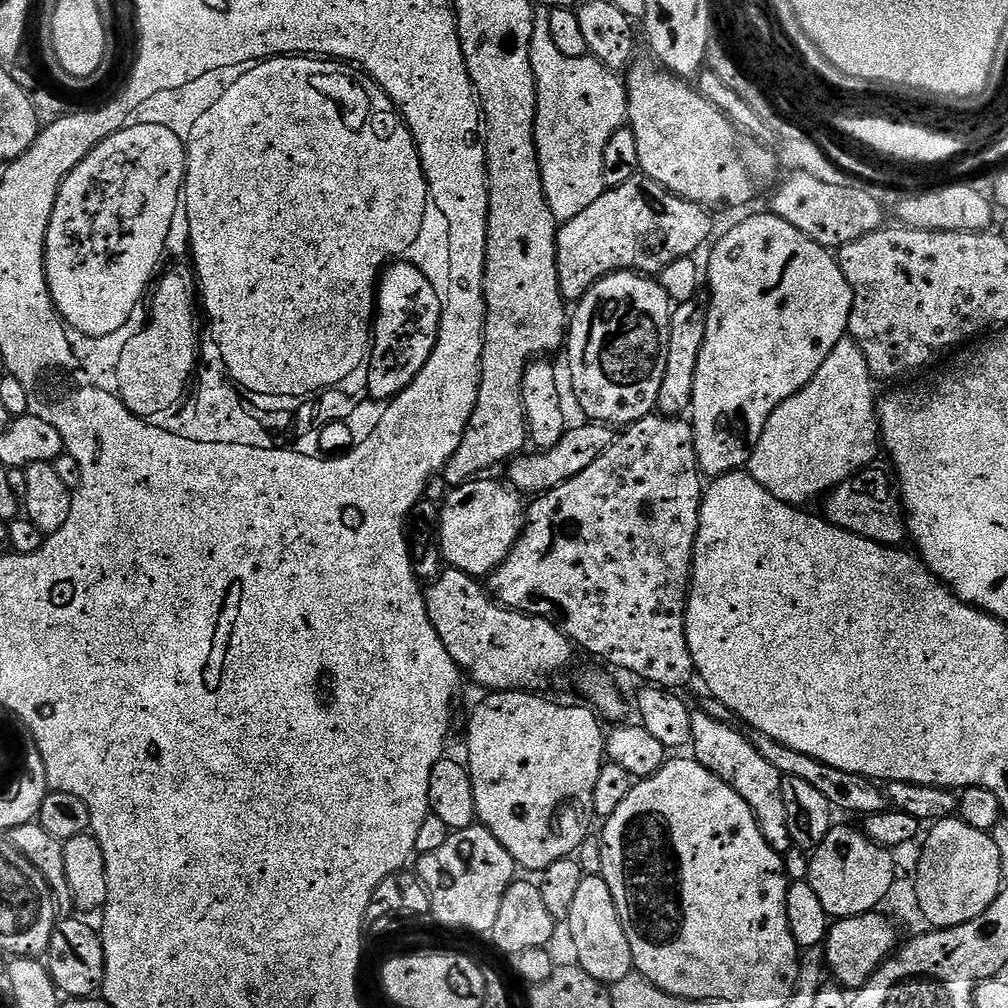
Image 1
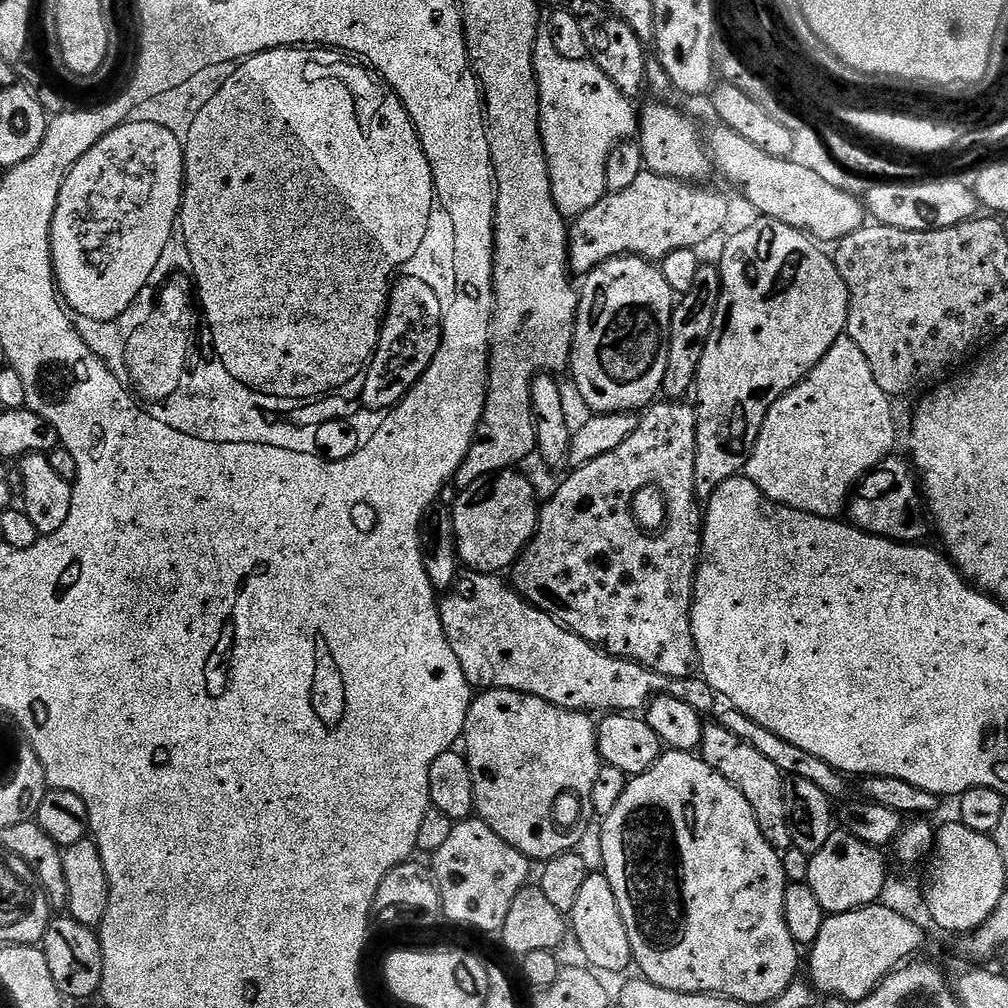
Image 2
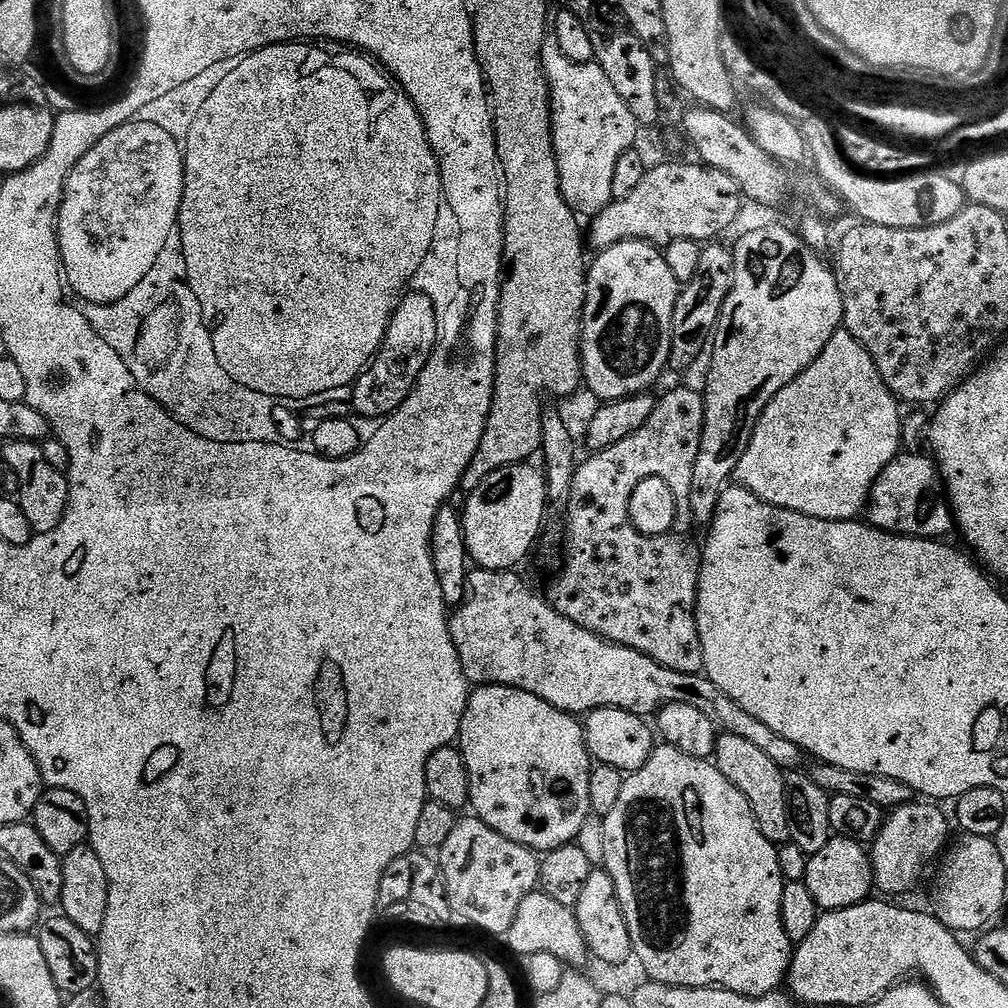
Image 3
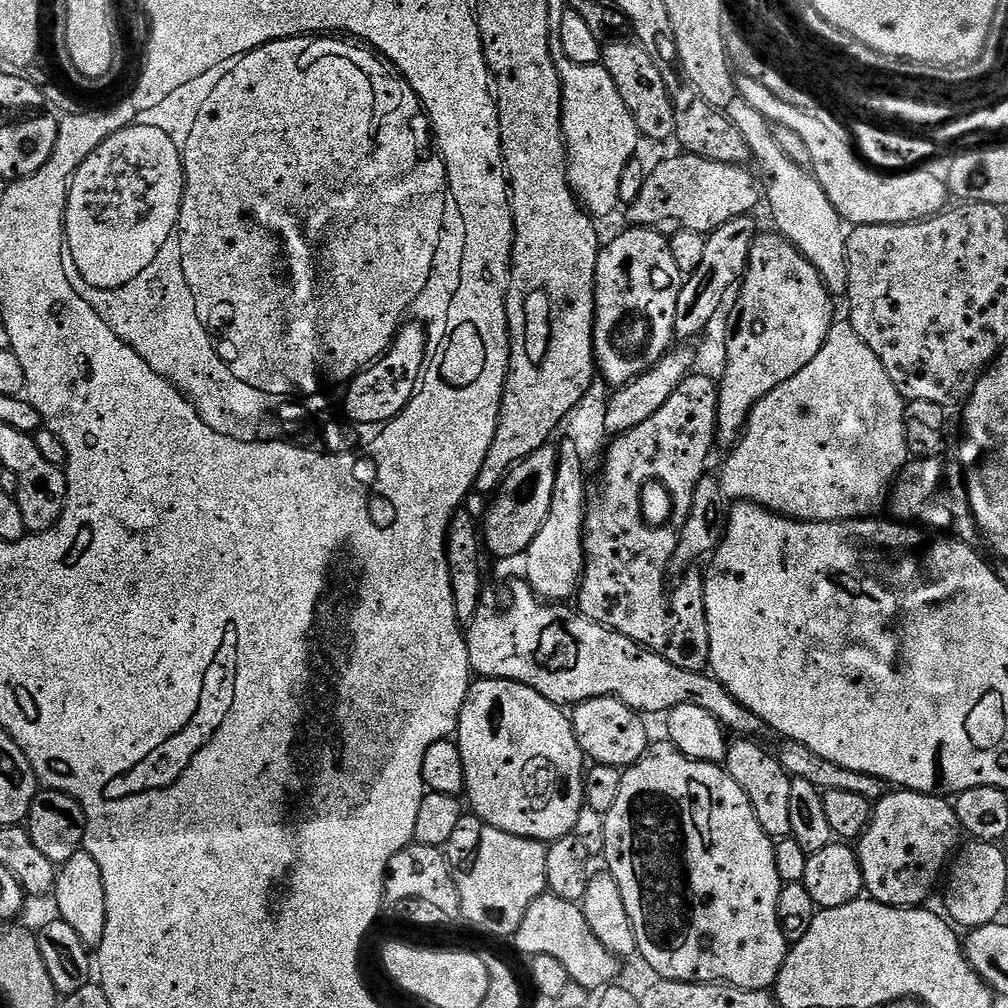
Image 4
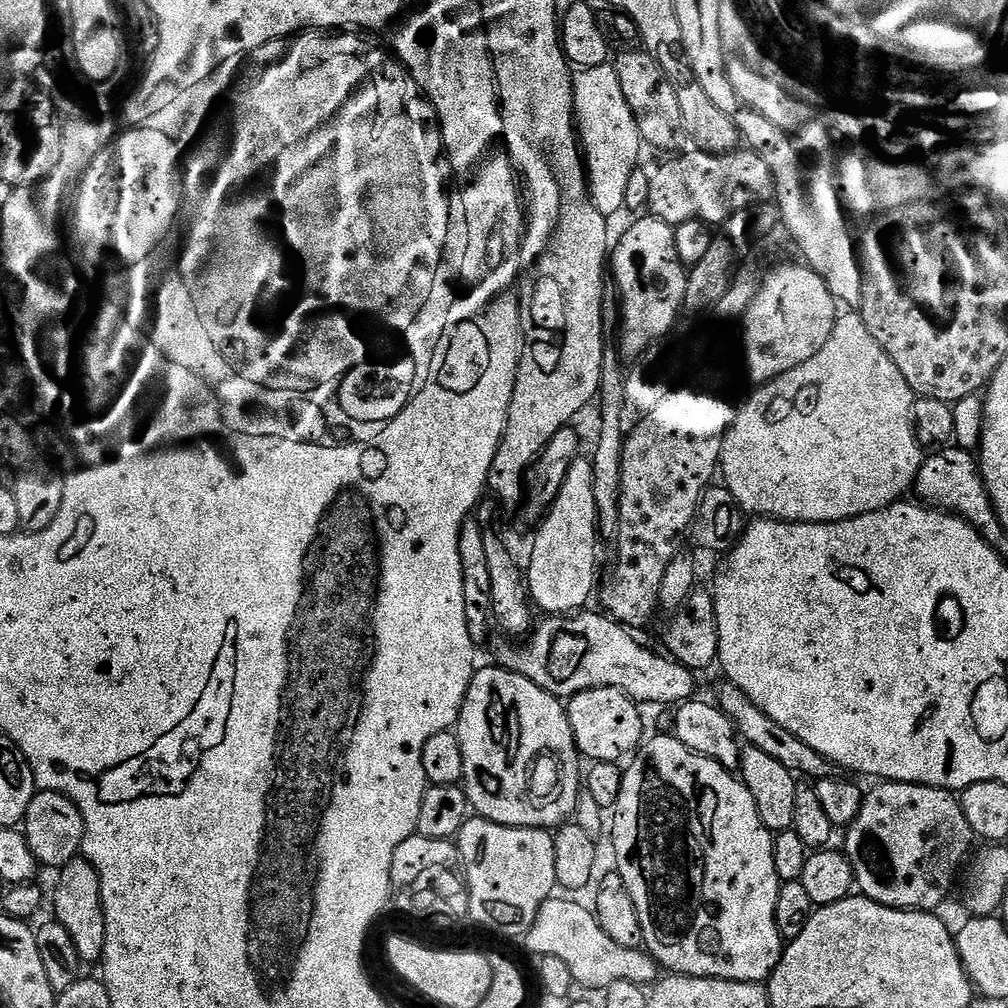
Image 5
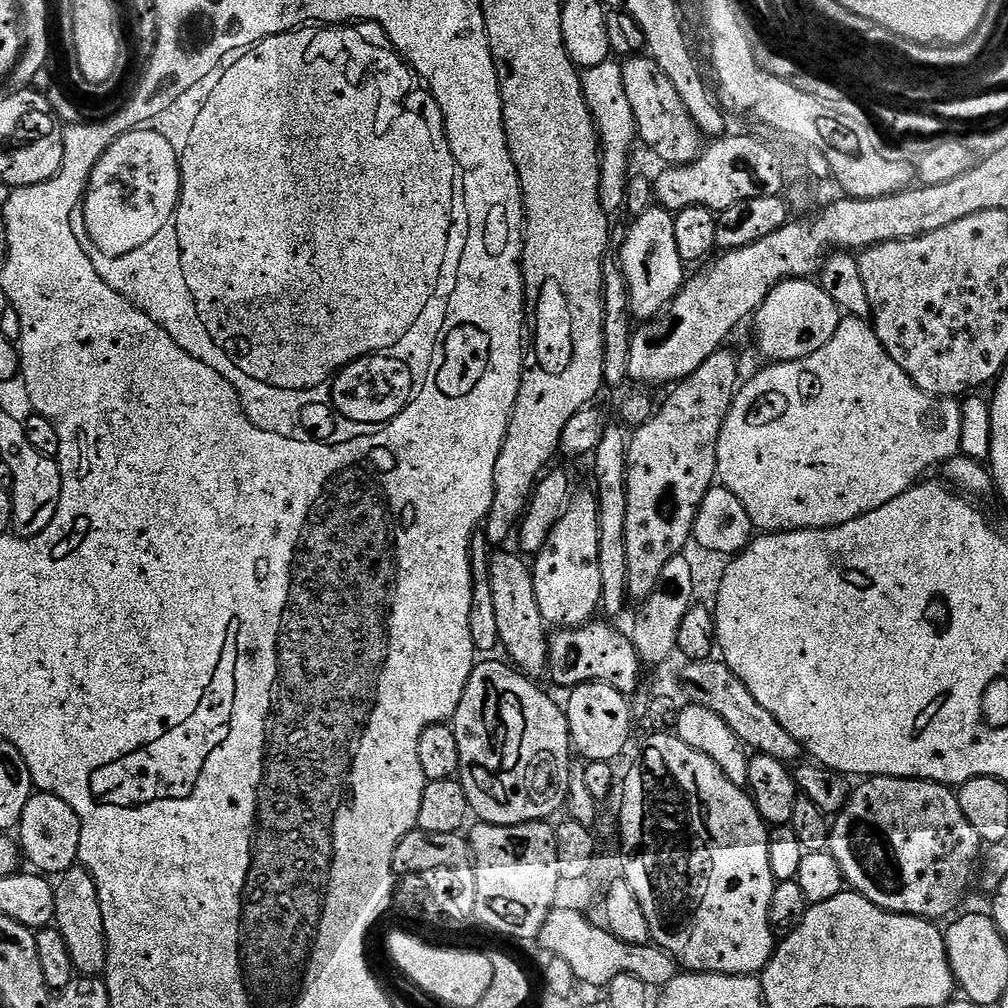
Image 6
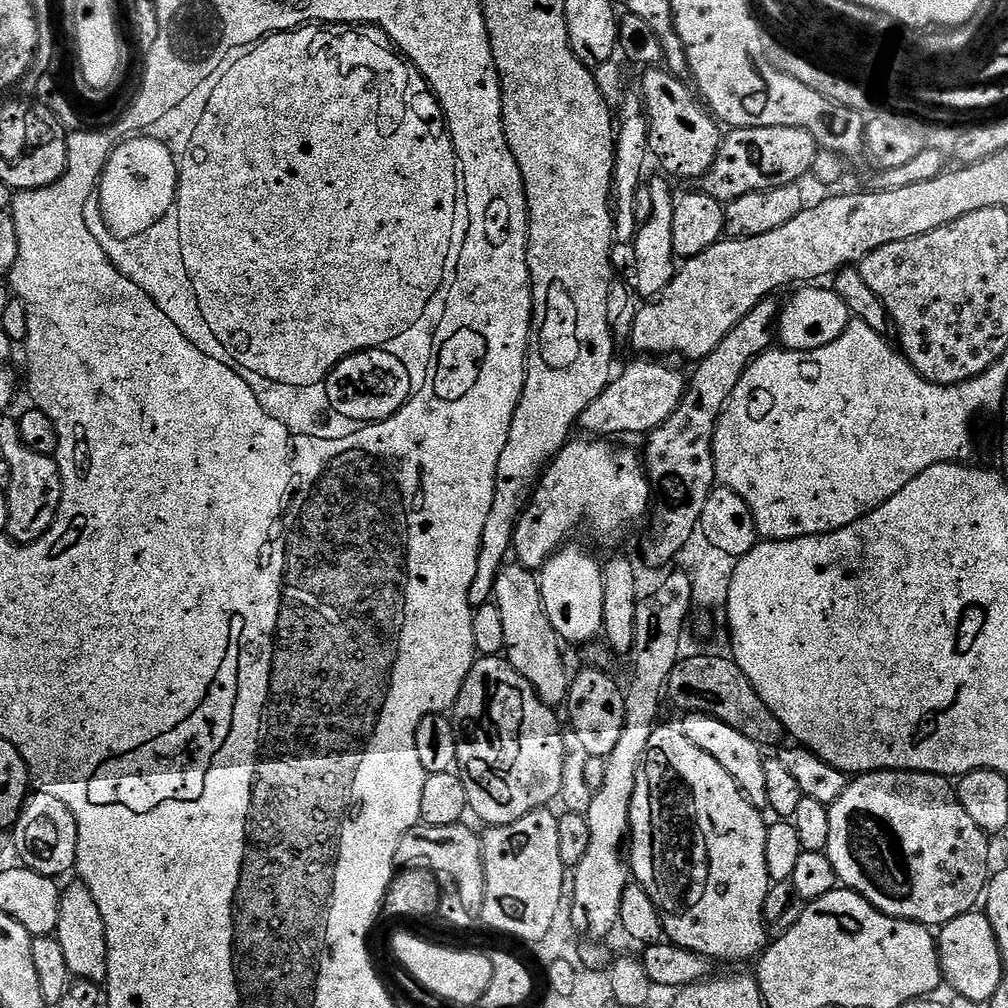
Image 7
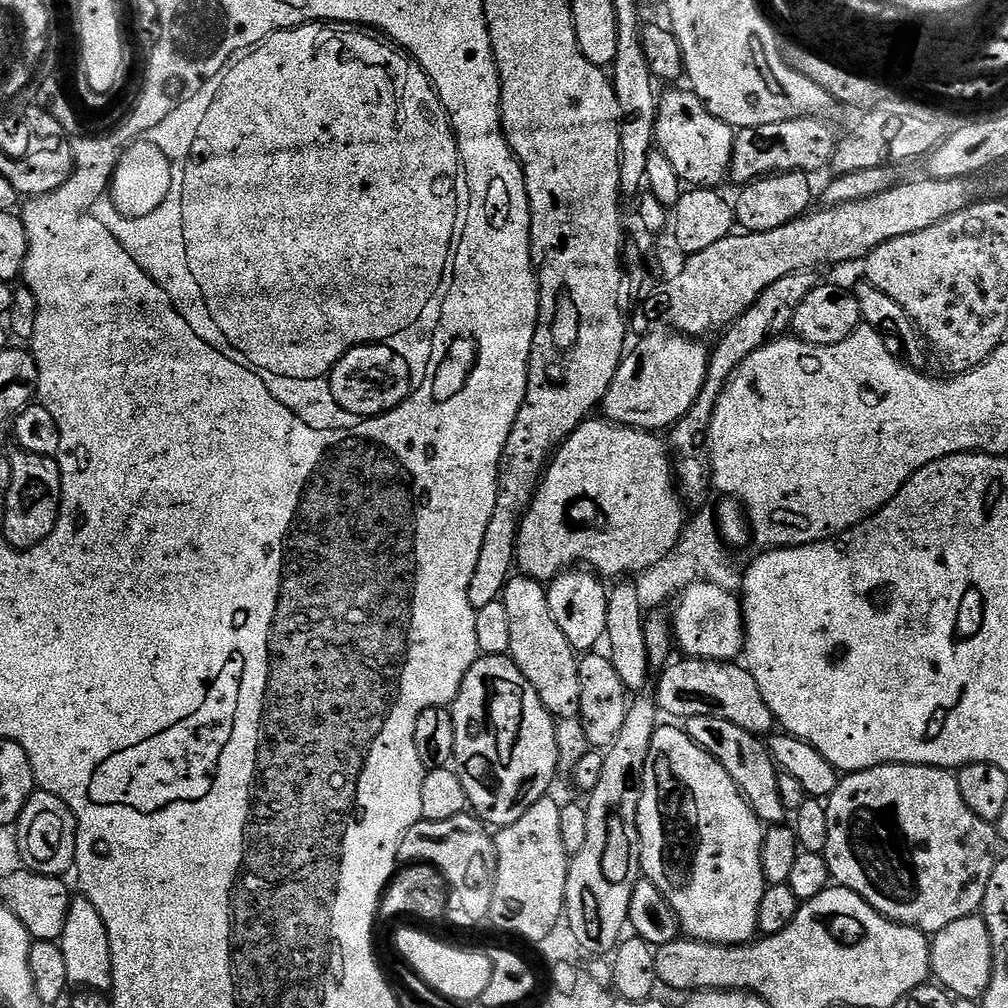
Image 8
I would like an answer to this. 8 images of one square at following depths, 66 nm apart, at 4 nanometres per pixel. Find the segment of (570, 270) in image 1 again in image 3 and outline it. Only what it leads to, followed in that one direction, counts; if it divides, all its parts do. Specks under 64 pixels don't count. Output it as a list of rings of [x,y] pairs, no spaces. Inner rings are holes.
[[[665,162],[658,165],[656,168],[649,168],[645,176],[642,178],[642,182],[631,191],[630,194],[622,198],[621,200],[613,199],[612,203],[606,205],[606,207],[599,212],[596,216],[591,217],[590,224],[592,224],[592,236],[590,232],[590,240],[596,244],[596,246],[607,246],[609,244],[617,244],[623,240],[649,240],[651,244],[657,246],[667,246],[670,242],[675,240],[694,240],[697,242],[712,242],[717,238],[723,237],[730,226],[734,218],[738,217],[740,205],[742,203],[742,193],[738,182],[734,182],[734,178],[730,178],[730,174],[722,174],[722,170],[714,170],[699,162],[693,162],[693,164],[671,164],[671,162]]]

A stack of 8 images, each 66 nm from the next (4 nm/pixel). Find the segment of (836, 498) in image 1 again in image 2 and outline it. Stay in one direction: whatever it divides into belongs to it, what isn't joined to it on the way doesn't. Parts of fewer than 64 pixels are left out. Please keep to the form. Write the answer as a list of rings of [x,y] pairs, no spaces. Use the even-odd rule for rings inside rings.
[[[898,454],[889,456],[884,460],[881,468],[873,469],[861,480],[856,493],[849,499],[846,516],[849,523],[864,533],[874,534],[876,537],[884,537],[887,540],[900,543],[919,543],[925,539],[924,536],[927,534],[928,528],[930,532],[926,502],[913,465],[905,457],[902,459],[898,456]]]

